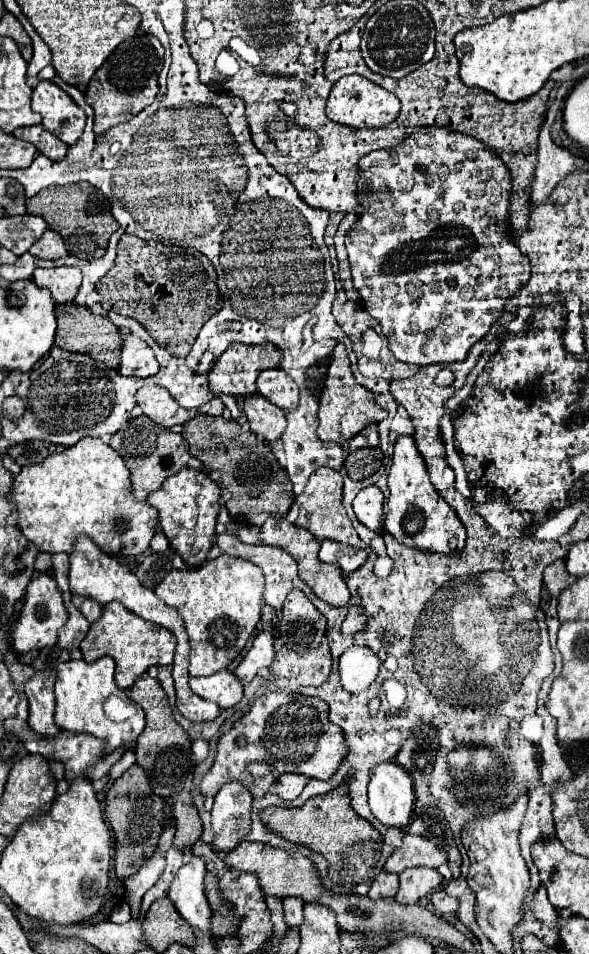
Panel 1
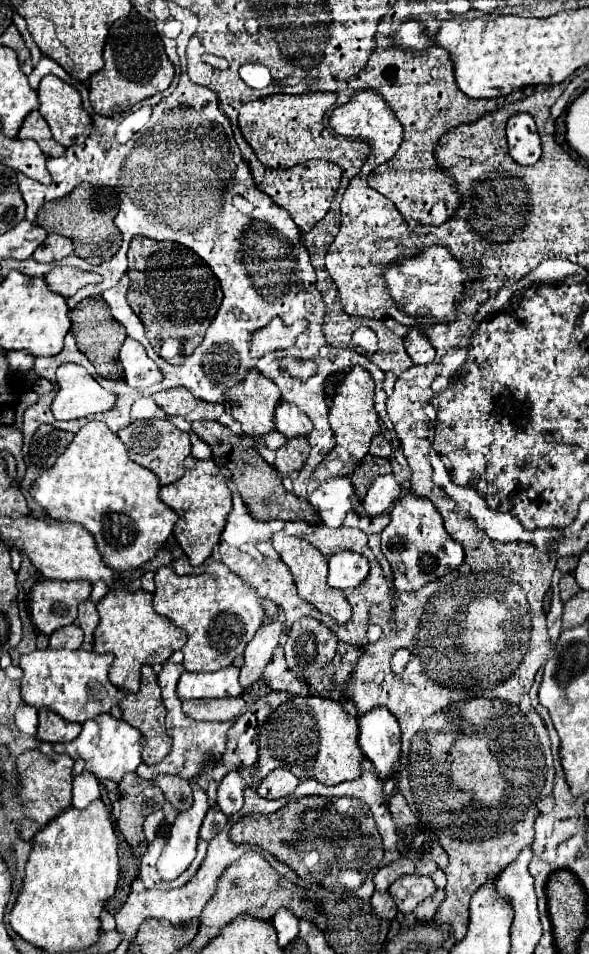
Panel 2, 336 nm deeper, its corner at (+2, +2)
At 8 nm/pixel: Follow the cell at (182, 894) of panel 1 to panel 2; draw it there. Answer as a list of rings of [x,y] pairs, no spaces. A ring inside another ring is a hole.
[[[192,786],[194,790],[194,804],[180,812],[172,824],[170,838],[164,846],[162,856],[158,858],[158,872],[164,880],[178,878],[194,860],[196,856],[196,842],[200,824],[210,810],[208,796],[200,786]]]

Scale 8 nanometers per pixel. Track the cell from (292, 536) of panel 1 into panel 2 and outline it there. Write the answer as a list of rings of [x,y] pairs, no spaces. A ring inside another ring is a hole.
[[[284,530],[276,532],[272,536],[272,546],[274,550],[280,554],[282,562],[290,568],[290,574],[294,578],[294,584],[298,588],[298,596],[304,598],[306,602],[310,602],[314,608],[318,608],[320,612],[328,614],[330,618],[334,618],[334,622],[344,624],[350,620],[350,604],[344,596],[344,592],[330,588],[326,584],[326,576],[328,576],[328,560],[314,548],[310,546],[306,540],[300,540],[296,536],[288,536]]]

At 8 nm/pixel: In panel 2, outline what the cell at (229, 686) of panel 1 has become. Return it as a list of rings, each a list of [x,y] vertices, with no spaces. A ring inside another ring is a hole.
[[[228,666],[218,672],[182,672],[178,680],[176,694],[180,700],[192,698],[224,698],[224,696],[240,696],[242,686],[238,682],[240,668]]]

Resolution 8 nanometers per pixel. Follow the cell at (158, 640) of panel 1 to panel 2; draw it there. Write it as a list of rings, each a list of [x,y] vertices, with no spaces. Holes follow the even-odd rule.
[[[112,588],[98,604],[100,624],[94,632],[94,650],[112,652],[114,662],[108,672],[108,680],[126,692],[138,692],[140,688],[140,668],[144,664],[164,664],[172,652],[180,650],[186,644],[184,630],[180,630],[172,620],[158,614],[152,608],[152,594],[146,590],[128,590]]]

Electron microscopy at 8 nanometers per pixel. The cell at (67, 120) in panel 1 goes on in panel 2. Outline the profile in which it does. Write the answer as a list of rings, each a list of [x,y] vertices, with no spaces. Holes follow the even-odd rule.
[[[44,76],[38,86],[40,114],[48,122],[52,136],[64,148],[82,144],[92,132],[92,116],[82,108],[74,86],[56,76]]]

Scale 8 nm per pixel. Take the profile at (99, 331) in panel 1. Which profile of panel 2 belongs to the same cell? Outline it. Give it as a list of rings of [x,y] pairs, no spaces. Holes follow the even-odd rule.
[[[86,298],[78,304],[78,308],[70,312],[70,320],[72,320],[72,334],[76,338],[76,344],[80,352],[84,352],[88,360],[94,364],[96,372],[102,378],[112,378],[112,380],[122,378],[122,364],[118,362],[118,352],[120,352],[120,346],[124,344],[126,328],[118,320],[114,320],[108,304],[102,298],[96,298],[96,300]]]

